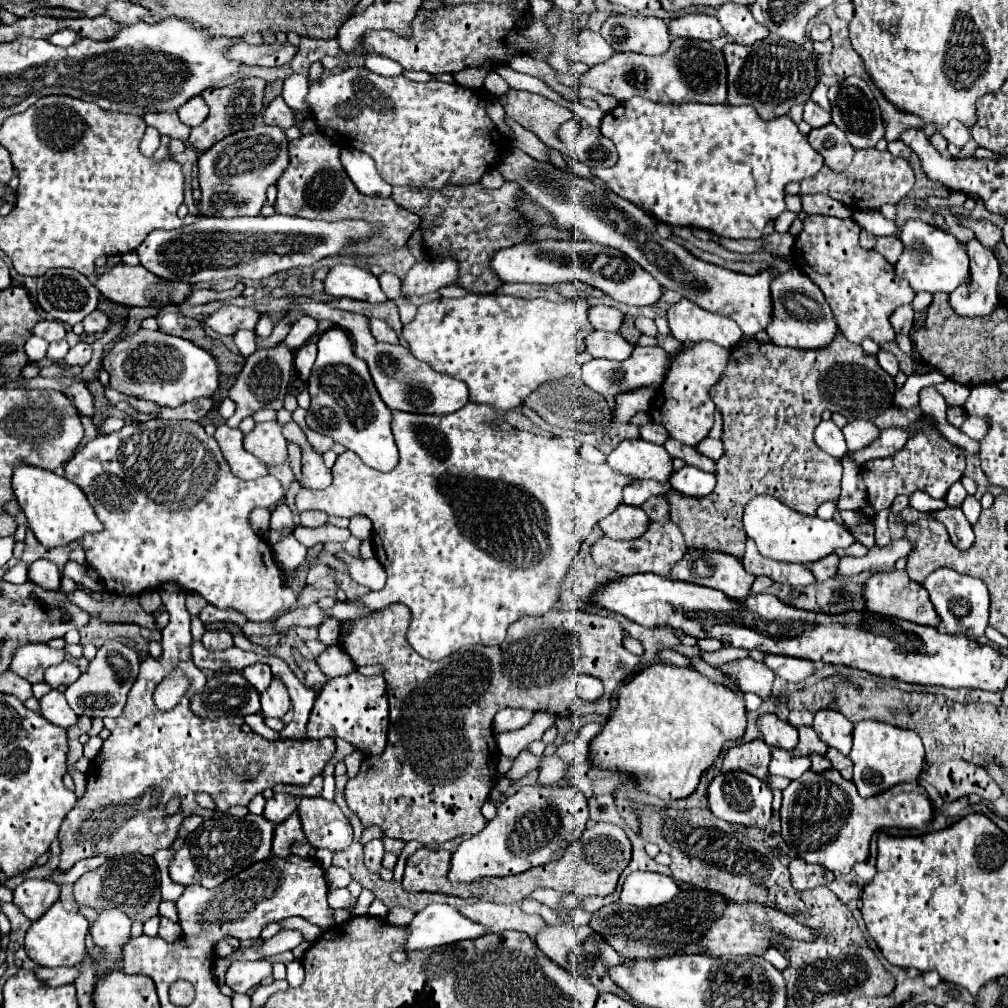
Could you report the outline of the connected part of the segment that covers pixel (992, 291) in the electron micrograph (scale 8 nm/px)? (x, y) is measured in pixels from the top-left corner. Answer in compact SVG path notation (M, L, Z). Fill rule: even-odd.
M976 238L966 244L972 264L972 282L948 294L948 304L960 316L990 316L1000 304L996 282L1000 276L996 256Z

